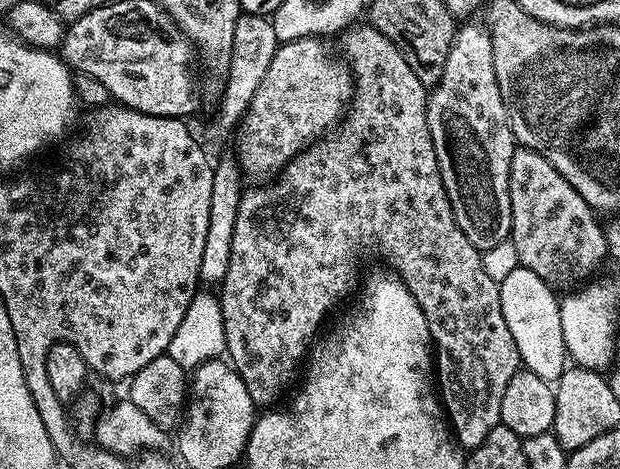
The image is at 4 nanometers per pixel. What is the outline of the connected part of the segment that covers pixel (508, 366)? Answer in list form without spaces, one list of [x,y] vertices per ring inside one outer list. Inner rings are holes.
[[[352,25],[342,32],[342,39],[341,54],[347,60],[347,66],[351,68],[351,76],[355,79],[355,94],[345,118],[338,124],[334,133],[312,142],[304,147],[294,159],[289,160],[274,181],[255,185],[252,191],[244,190],[240,197],[228,272],[225,273],[221,284],[223,292],[218,292],[217,295],[224,317],[227,347],[225,355],[231,366],[238,371],[241,381],[245,381],[245,389],[249,389],[249,397],[255,404],[278,404],[275,402],[278,401],[279,394],[290,385],[295,370],[298,367],[300,370],[301,364],[308,358],[309,348],[319,329],[319,322],[354,289],[355,278],[359,275],[359,251],[365,250],[366,247],[379,247],[380,253],[387,258],[388,265],[392,267],[388,268],[406,285],[409,293],[413,293],[417,305],[421,305],[421,313],[425,313],[433,351],[437,356],[437,390],[441,396],[443,410],[450,422],[451,430],[455,432],[455,439],[459,442],[459,446],[470,449],[481,445],[481,441],[485,441],[485,437],[489,437],[489,433],[493,433],[493,429],[500,426],[501,399],[505,394],[505,387],[512,380],[513,375],[521,370],[517,345],[514,344],[513,336],[509,333],[505,316],[501,311],[499,283],[489,277],[485,271],[481,252],[473,246],[469,237],[465,237],[465,233],[461,233],[461,225],[457,225],[457,217],[453,217],[451,202],[445,193],[445,185],[441,181],[437,153],[433,149],[433,137],[429,133],[428,87],[419,80],[417,73],[413,73],[413,69],[409,69],[409,61],[401,57],[401,49],[397,49],[397,45],[393,45],[393,41],[389,41],[389,37],[385,37],[385,33],[381,33],[377,28],[370,25]]]

